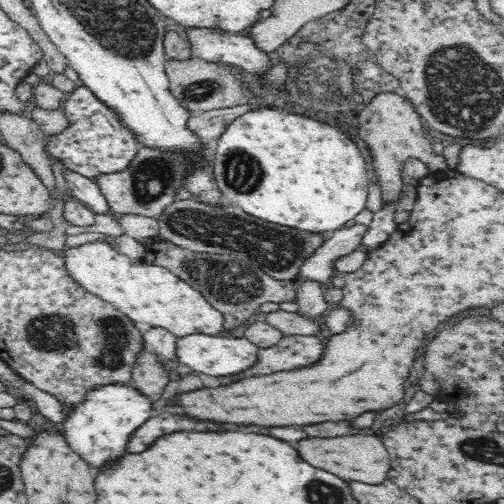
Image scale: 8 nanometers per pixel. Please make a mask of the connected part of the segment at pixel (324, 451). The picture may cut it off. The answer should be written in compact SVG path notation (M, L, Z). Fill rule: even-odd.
M340 436L340 438L308 438L298 444L300 454L312 462L312 466L320 466L334 476L340 476L348 482L364 482L372 486L380 486L392 474L392 458L382 438L378 436Z

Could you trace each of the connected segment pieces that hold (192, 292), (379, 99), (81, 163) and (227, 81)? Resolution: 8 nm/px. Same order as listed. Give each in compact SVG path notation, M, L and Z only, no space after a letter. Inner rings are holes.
M94 242L80 248L66 248L62 250L62 256L68 260L72 276L88 292L98 294L134 324L146 322L152 326L152 330L164 330L178 340L184 340L190 334L228 336L224 314L216 310L202 292L198 292L194 286L190 286L168 268L132 260L112 250L112 246L104 242Z
M392 90L392 92L378 92L374 94L366 106L360 106L362 110L356 112L358 118L358 136L370 146L370 152L374 156L374 168L376 168L376 176L382 184L382 196L384 200L394 198L400 188L404 186L402 182L402 162L410 156L420 158L422 162L428 162L432 166L432 170L444 170L444 156L434 156L432 154L432 144L428 142L428 138L424 136L424 118L422 114L416 110L416 106L412 104L412 100L408 96L404 96L400 90Z
M74 88L70 98L64 102L62 112L70 118L70 130L56 136L48 142L50 156L56 156L64 162L64 166L72 168L74 172L92 178L94 174L108 174L116 170L124 170L128 162L140 150L140 136L132 132L124 114L114 106L102 102L90 88Z
M192 58L188 62L166 62L164 72L168 78L168 92L170 96L182 106L188 114L202 114L220 108L236 108L244 106L244 84L238 76L234 76L228 66L214 64L208 60Z

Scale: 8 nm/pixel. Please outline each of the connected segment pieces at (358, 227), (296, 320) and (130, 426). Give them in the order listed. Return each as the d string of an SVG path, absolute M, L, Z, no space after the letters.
M354 224L350 228L344 228L344 230L340 228L340 230L332 232L330 240L318 250L318 254L314 256L314 260L310 260L302 268L302 276L314 278L320 284L328 286L330 280L332 280L332 276L336 276L330 270L332 260L336 260L338 256L348 254L348 252L356 250L360 244L364 244L364 238L366 238L368 230L370 230L370 226L366 226L366 224Z
M270 312L262 316L274 330L280 330L284 336L316 336L322 330L322 324L312 316L302 316L294 312Z
M108 382L88 388L84 400L66 416L60 430L64 430L64 440L72 452L82 456L92 468L98 468L100 464L108 462L108 458L122 456L128 434L142 426L150 418L152 410L152 398L144 396L144 392L140 392L140 388L136 388L132 382Z

